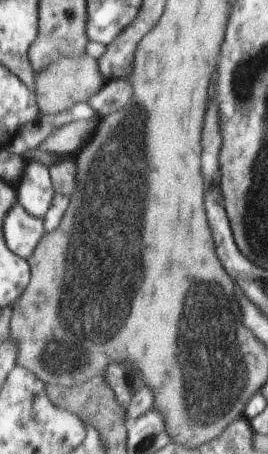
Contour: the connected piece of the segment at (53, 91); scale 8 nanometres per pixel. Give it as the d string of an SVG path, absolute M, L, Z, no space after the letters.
M86 53L76 57L60 56L50 66L46 66L42 72L38 72L34 91L38 95L39 112L40 114L66 112L78 102L88 102L88 98L94 96L105 83L94 57Z

